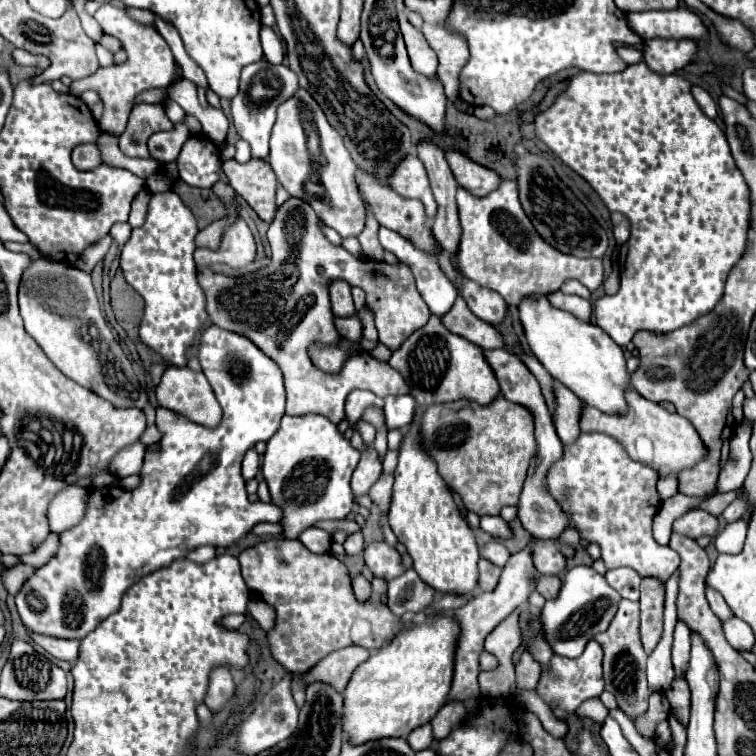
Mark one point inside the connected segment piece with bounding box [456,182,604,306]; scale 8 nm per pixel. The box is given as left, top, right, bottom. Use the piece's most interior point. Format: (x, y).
(500, 250)

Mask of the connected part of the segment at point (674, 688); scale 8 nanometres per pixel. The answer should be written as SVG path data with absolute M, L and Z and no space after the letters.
M674 678L670 690L666 692L666 698L670 702L670 708L678 710L682 714L682 722L688 722L688 712L690 712L690 690L684 680Z

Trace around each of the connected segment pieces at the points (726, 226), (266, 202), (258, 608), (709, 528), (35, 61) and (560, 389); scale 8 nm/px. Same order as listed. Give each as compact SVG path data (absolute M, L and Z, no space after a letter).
M644 61L628 65L622 72L616 72L616 74L580 72L580 74L570 78L568 90L558 96L554 106L534 118L534 130L536 130L536 136L566 166L570 166L576 174L580 174L598 192L598 196L604 200L604 204L608 206L610 212L620 212L620 214L624 214L630 220L632 228L630 228L630 240L626 242L626 262L624 262L624 270L622 270L620 290L616 294L612 294L612 296L604 296L604 298L596 300L596 304L594 304L596 306L596 322L598 322L598 326L618 346L624 348L638 330L652 330L652 332L664 334L664 332L672 332L676 328L688 326L694 320L698 320L700 316L708 314L722 300L728 272L742 258L742 254L746 250L746 242L748 242L746 240L746 236L748 236L748 216L752 212L750 210L752 202L748 198L748 184L744 182L744 176L740 174L738 166L734 164L734 158L730 154L730 148L728 148L724 132L716 126L716 122L712 118L708 118L700 110L700 106L692 98L689 81L674 73L670 75L658 74L650 70Z
M230 158L222 162L222 170L236 194L242 196L262 220L270 222L276 212L274 194L278 182L268 162L252 158L250 162L240 164L234 158Z
M262 600L250 602L250 604L248 604L248 612L250 612L252 618L260 624L260 628L264 628L266 632L272 630L272 626L274 626L274 622L276 622L276 613L271 605Z
M700 508L690 510L674 522L672 532L688 536L692 540L696 540L700 536L710 536L712 538L718 532L718 516L712 516L710 512L700 510Z
M20 48L12 50L12 58L18 66L30 66L30 68L40 68L40 70L48 68L48 64L50 64L50 60L46 56L36 56L36 54L30 54Z
M556 384L556 398L558 408L554 416L554 426L562 444L570 446L580 436L580 414L586 404L562 384Z

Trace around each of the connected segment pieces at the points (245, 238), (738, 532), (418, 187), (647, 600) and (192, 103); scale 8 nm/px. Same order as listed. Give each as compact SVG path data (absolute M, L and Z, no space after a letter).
M240 218L236 224L232 224L224 232L224 242L220 244L218 250L208 250L208 248L198 248L196 254L196 264L198 266L212 266L216 262L228 264L236 270L248 266L256 258L256 242L246 226L246 222Z
M740 518L732 524L726 524L726 528L716 536L716 550L720 554L738 554L744 546L746 538L746 520Z
M414 154L406 156L398 164L396 172L390 178L390 186L404 198L420 200L426 208L428 218L436 216L438 206L436 206L436 200L434 200L434 194L426 176L426 168Z
M642 578L640 584L640 636L646 652L652 652L662 636L662 612L664 612L664 582L658 578Z
M182 80L176 82L168 88L168 96L178 102L190 116L194 116L194 108L196 108L196 84L192 80Z

